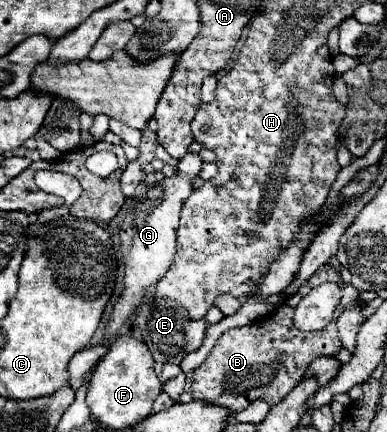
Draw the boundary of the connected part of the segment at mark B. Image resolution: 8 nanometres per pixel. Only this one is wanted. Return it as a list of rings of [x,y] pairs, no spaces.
[[[312,281],[304,283],[302,291],[284,299],[278,313],[268,319],[222,333],[210,355],[192,373],[190,389],[194,399],[216,401],[216,405],[228,405],[232,411],[244,411],[256,399],[262,399],[268,405],[278,405],[304,379],[308,365],[316,357],[334,357],[342,349],[334,321],[322,331],[310,333],[298,331],[292,323],[294,309],[310,287]]]

